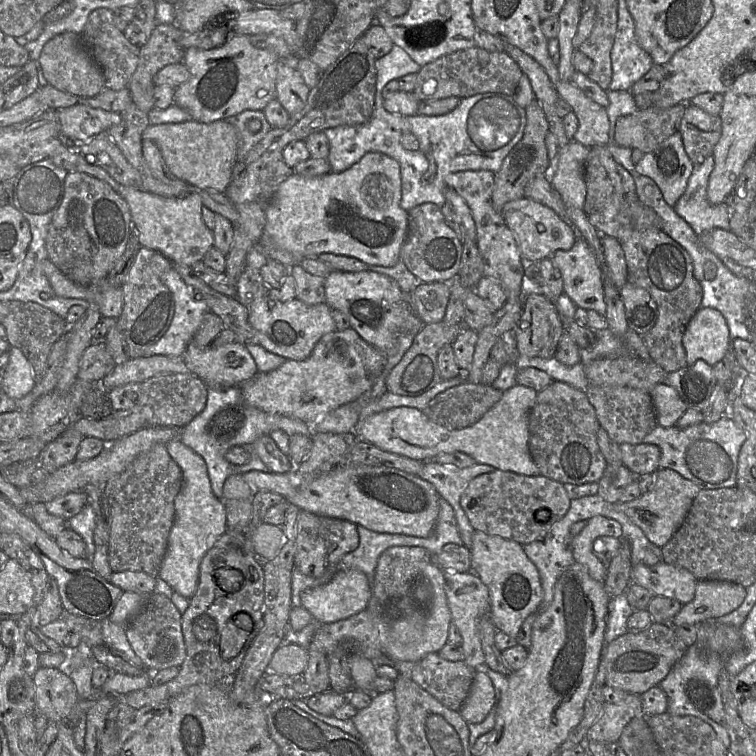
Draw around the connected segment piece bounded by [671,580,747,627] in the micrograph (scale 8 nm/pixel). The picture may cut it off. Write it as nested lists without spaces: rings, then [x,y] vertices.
[[[698,581],[694,599],[682,605],[671,626],[698,624],[727,615],[738,609],[747,596],[747,588],[728,581]]]

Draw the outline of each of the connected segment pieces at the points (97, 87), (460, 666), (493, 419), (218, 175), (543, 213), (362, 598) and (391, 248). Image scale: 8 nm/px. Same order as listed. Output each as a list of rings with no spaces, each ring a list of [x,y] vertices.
[[[64,32],[56,35],[44,45],[38,62],[48,84],[80,99],[94,97],[105,89],[103,73],[83,45],[80,34]]]
[[[429,653],[417,662],[412,680],[451,710],[459,711],[467,699],[475,670],[465,661],[448,661]]]
[[[516,384],[503,392],[500,400],[472,426],[449,430],[429,419],[422,410],[414,407],[395,407],[360,419],[355,427],[359,439],[367,441],[378,448],[403,455],[419,461],[430,461],[443,453],[462,452],[471,456],[476,463],[493,466],[502,471],[514,472],[525,476],[538,476],[540,471],[529,451],[529,414],[535,404],[538,392],[530,387]]]
[[[190,120],[181,123],[150,124],[142,132],[142,139],[154,142],[169,170],[190,186],[225,193],[237,162],[239,133],[227,120],[210,123]]]
[[[526,196],[507,202],[502,208],[502,215],[513,232],[521,256],[527,264],[536,264],[544,258],[551,257],[558,249],[572,248],[578,237],[573,226],[553,209]]]
[[[341,569],[327,582],[304,590],[298,605],[305,608],[317,623],[327,624],[347,619],[368,609],[371,599],[370,580],[356,569]]]
[[[377,151],[366,153],[347,170],[315,177],[293,172],[266,208],[261,242],[278,245],[303,259],[333,253],[357,258],[369,265],[390,267],[400,261],[409,212],[401,207],[400,164]]]

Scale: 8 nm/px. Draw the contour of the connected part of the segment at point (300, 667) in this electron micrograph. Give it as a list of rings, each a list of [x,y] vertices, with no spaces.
[[[284,643],[274,653],[269,670],[273,673],[298,678],[304,673],[309,661],[309,651],[305,645]]]

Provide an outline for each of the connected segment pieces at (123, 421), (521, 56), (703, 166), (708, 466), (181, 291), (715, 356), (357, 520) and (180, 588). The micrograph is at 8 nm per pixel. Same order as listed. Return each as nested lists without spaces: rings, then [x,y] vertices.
[[[191,372],[158,375],[141,384],[139,400],[131,409],[114,411],[101,420],[81,417],[70,427],[85,437],[96,437],[106,444],[145,427],[183,428],[204,411],[207,397],[207,385]]]
[[[504,43],[506,53],[518,63],[522,72],[528,76],[535,98],[542,106],[549,123],[548,131],[556,136],[558,145],[562,148],[570,139],[566,135],[563,119],[556,112],[558,93],[555,85],[544,68],[533,57],[514,45]]]
[[[714,156],[695,164],[683,195],[673,206],[675,212],[701,235],[715,228],[729,230],[731,205],[711,204],[707,198],[708,180],[714,168]]]
[[[725,415],[715,423],[703,421],[687,428],[679,428],[677,425],[662,427],[658,424],[643,442],[660,448],[660,468],[678,472],[701,489],[719,489],[736,486],[739,452],[746,438],[746,432],[729,415]]]
[[[174,268],[164,272],[161,280],[171,291],[175,311],[168,330],[146,351],[146,356],[182,357],[210,309],[200,294],[187,285]]]
[[[701,307],[688,323],[682,340],[688,366],[701,359],[714,367],[732,349],[729,328],[720,311]]]
[[[340,466],[316,478],[303,477],[292,471],[285,474],[249,471],[242,475],[252,492],[268,491],[281,495],[300,510],[352,522],[371,531],[400,534],[419,538],[429,537],[435,528],[439,513],[439,493],[428,481],[417,475],[386,466]]]
[[[179,439],[169,442],[167,451],[182,470],[183,486],[174,501],[175,520],[158,578],[190,600],[198,587],[199,567],[203,557],[228,529],[226,508],[224,501],[213,493],[206,462],[199,454]]]

